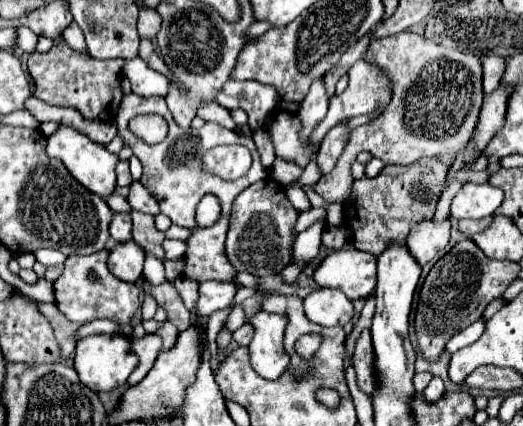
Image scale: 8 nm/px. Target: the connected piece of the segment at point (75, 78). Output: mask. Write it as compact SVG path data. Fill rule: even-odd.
M56 41L48 53L30 55L28 73L34 81L34 97L46 101L48 105L74 107L84 119L112 121L122 101L122 65L124 59L94 59L72 51L64 41Z

